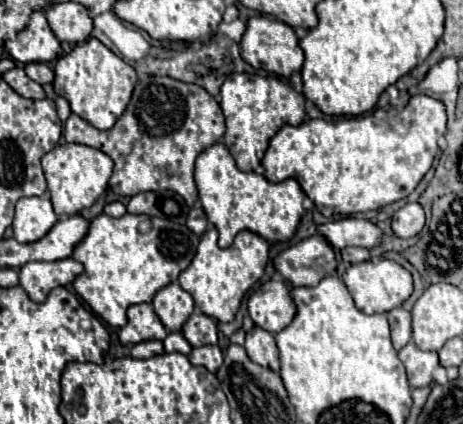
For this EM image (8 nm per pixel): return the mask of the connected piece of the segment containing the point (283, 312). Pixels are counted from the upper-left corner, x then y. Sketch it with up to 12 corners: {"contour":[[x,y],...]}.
{"contour":[[264,282],[250,294],[248,314],[272,334],[296,314],[288,284]]}

